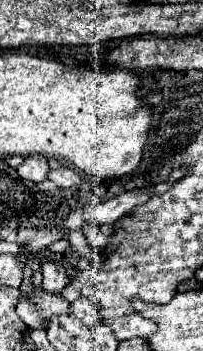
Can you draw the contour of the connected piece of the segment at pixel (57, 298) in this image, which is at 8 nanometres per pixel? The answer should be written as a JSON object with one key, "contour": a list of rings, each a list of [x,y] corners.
{"contour":[[[33,286],[31,294],[21,294],[17,314],[29,328],[47,330],[47,324],[53,316],[69,314],[69,302],[61,294],[43,292],[43,288]]]}

